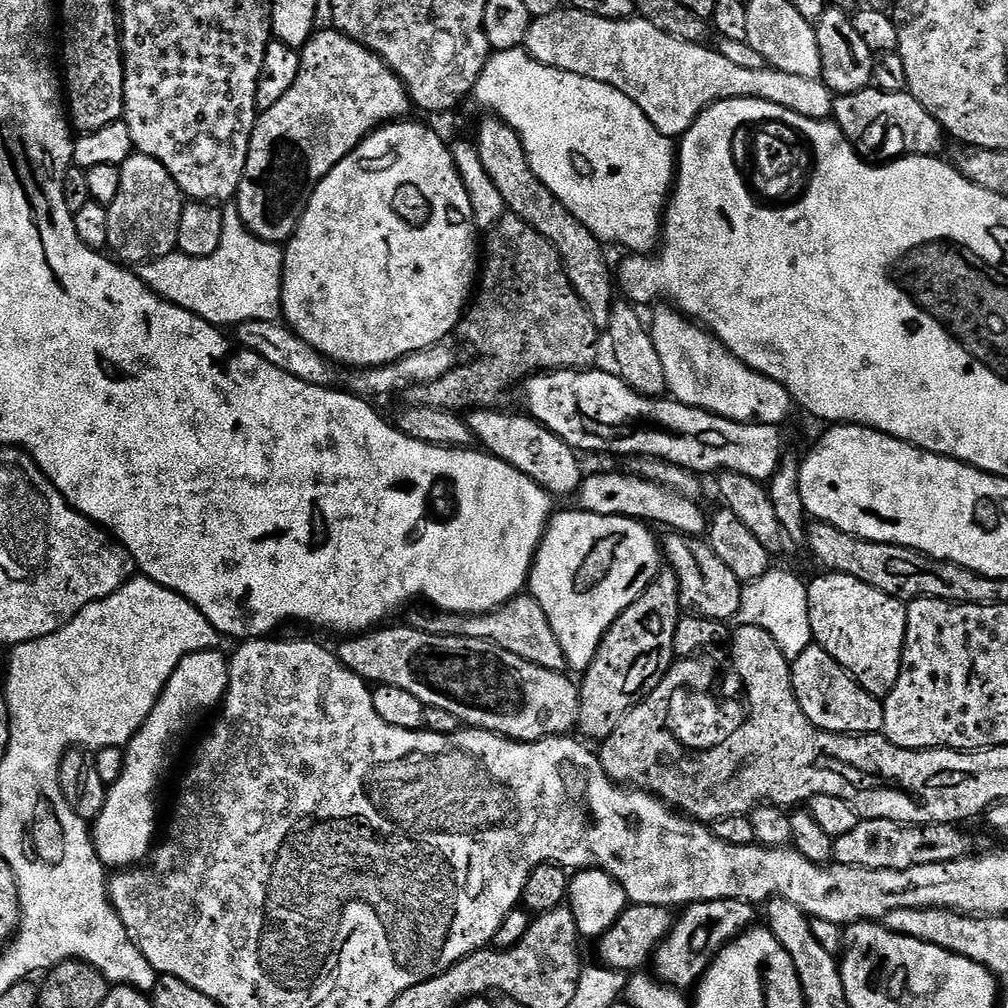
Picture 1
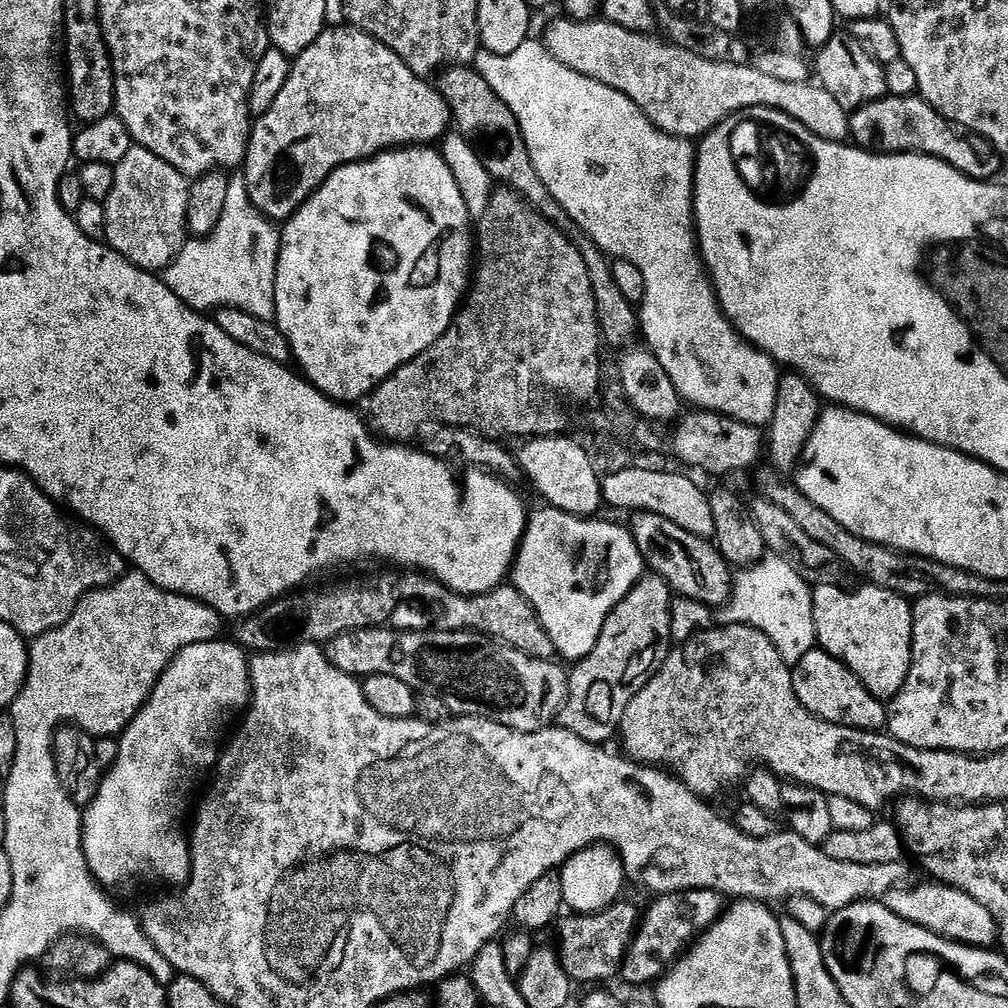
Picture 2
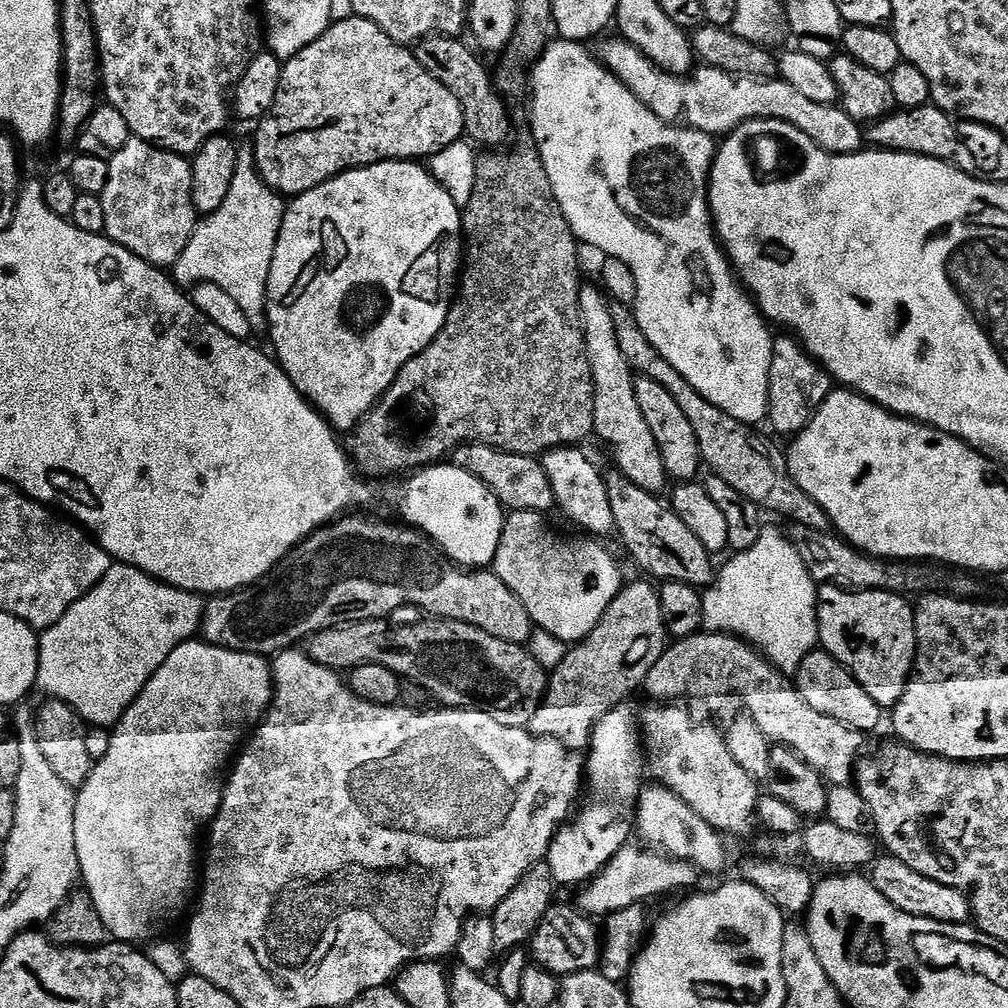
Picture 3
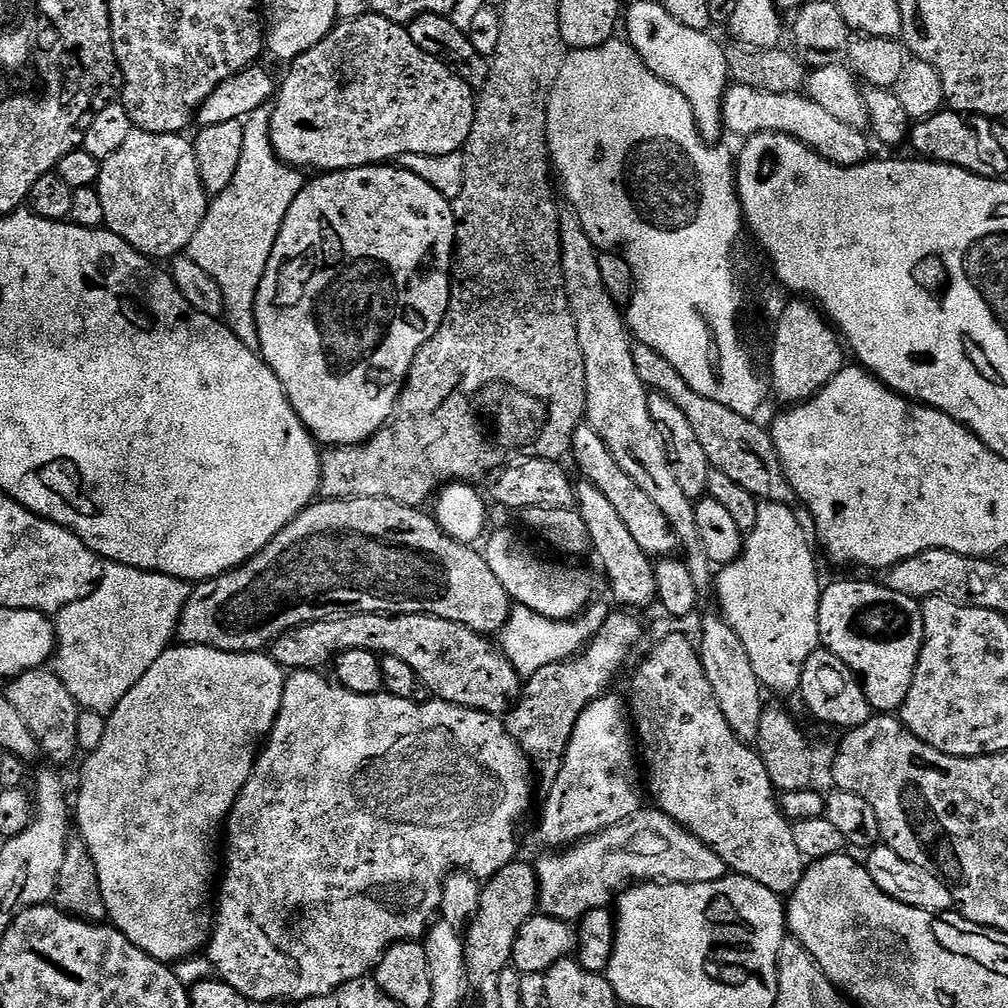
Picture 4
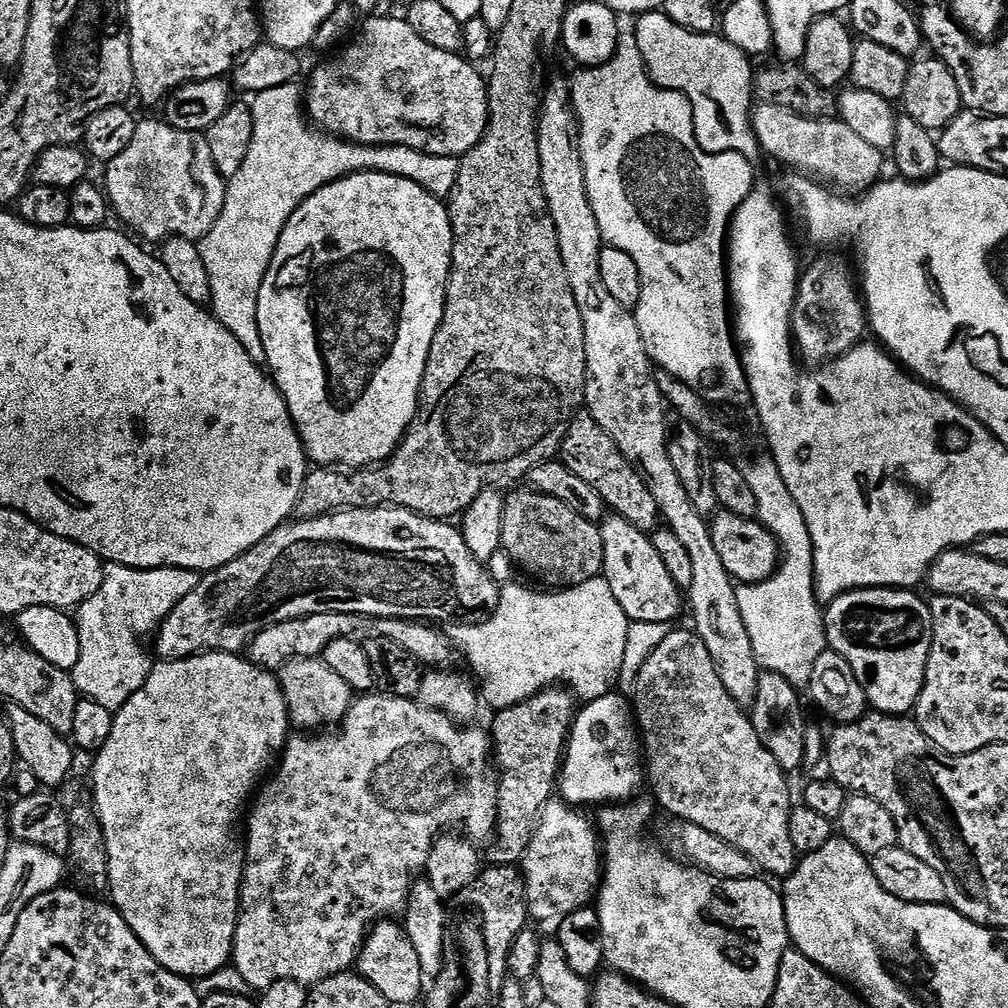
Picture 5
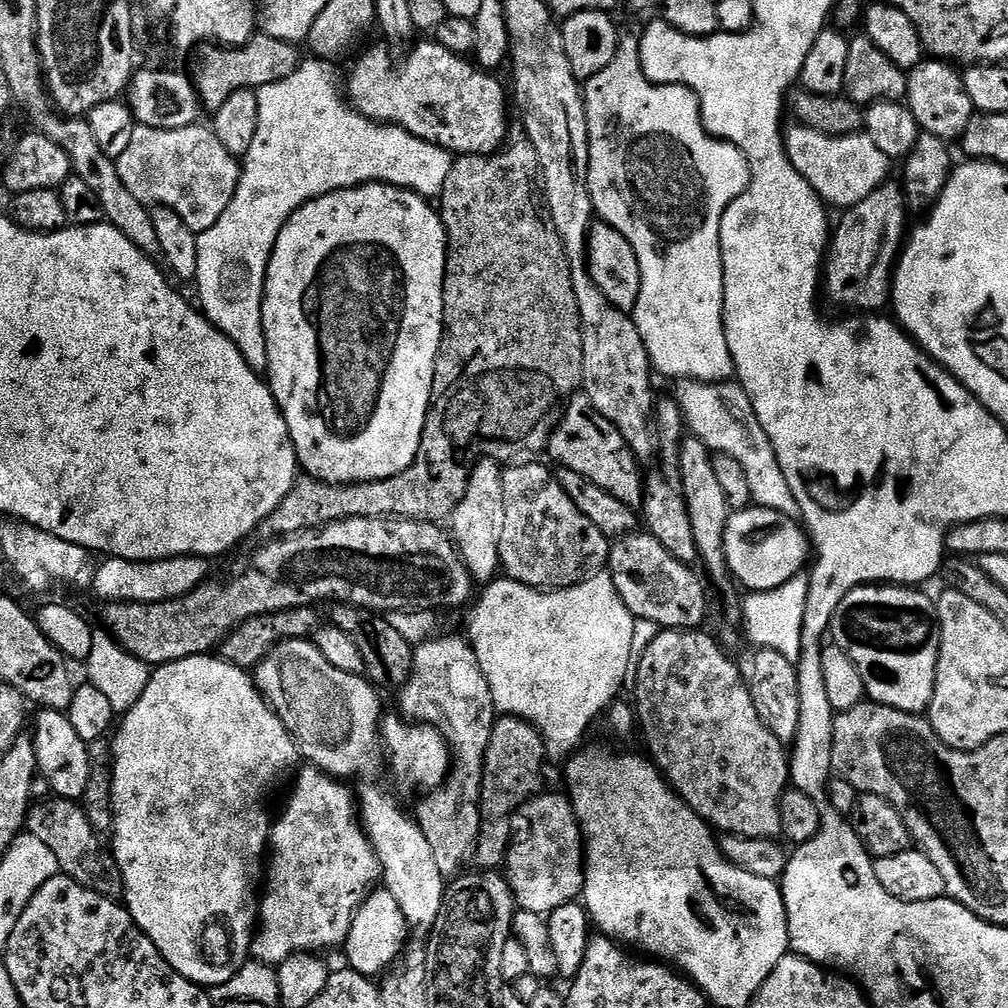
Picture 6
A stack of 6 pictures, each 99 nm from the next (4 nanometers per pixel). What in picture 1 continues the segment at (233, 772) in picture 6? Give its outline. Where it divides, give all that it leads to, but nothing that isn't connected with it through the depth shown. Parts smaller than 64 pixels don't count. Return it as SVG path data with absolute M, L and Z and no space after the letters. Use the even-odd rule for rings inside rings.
M209 650L206 652L195 652L186 658L182 658L182 662L178 662L178 670L174 670L174 674L170 678L170 682L166 682L166 686L162 690L162 694L158 698L158 702L154 706L154 710L150 710L150 718L146 718L146 722L138 730L138 734L134 734L132 741L124 748L124 766L122 768L122 778L118 778L118 782L114 782L108 788L108 797L106 798L106 806L102 806L102 814L98 814L98 818L91 825L92 845L96 848L96 853L100 861L104 863L105 869L108 870L127 870L148 859L153 851L154 845L158 840L158 832L156 836L156 795L160 792L160 783L164 780L164 775L168 772L172 760L168 756L172 756L176 752L176 732L180 732L184 728L184 719L187 716L204 716L208 711L219 709L224 703L224 695L228 693L228 661L227 655L223 656L223 651Z

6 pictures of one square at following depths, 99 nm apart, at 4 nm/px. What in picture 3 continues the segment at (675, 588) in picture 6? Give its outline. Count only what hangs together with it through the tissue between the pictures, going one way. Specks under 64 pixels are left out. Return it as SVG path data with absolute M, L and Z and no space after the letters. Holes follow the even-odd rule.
M565 446L553 448L542 457L544 469L554 490L556 508L564 511L580 527L577 529L596 538L608 538L614 532L614 510L610 510L608 481L605 473L596 469L595 462L580 451L584 450L576 446Z

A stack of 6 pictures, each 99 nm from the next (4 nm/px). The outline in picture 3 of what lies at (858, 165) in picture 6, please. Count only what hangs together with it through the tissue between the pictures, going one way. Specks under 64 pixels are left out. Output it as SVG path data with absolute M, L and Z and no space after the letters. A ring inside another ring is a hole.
M615 39L599 41L599 44L601 43L600 52L598 51L600 63L609 68L647 108L651 109L654 114L658 114L663 120L683 122L687 127L697 128L698 131L705 132L713 138L723 138L738 126L751 120L781 120L802 130L802 134L806 134L806 138L810 138L822 150L833 152L836 156L849 156L850 153L861 151L865 147L866 132L861 121L850 118L850 114L846 114L843 107L836 104L810 102L810 98L798 94L798 90L794 90L794 86L790 86L784 80L779 78L755 80L749 76L731 76L729 72L723 72L720 68L707 66L697 67L691 74L675 76L673 72L664 72L654 61L646 58L627 40Z

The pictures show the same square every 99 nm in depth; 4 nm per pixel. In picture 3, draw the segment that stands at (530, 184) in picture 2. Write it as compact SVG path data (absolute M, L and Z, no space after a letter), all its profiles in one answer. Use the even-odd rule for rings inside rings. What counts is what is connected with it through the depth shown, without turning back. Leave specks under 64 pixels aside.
M428 36L425 40L416 41L414 51L426 74L434 74L434 78L438 78L438 82L442 82L442 86L446 86L454 98L458 98L467 139L481 149L496 150L508 136L508 108L503 98L496 93L487 66L479 60L481 57L462 41L453 36Z

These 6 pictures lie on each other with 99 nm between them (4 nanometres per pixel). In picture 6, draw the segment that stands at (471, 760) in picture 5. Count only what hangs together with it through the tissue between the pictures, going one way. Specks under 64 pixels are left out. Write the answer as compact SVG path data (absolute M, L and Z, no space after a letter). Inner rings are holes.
M385 715L380 725L380 738L386 753L386 764L390 776L404 792L416 792L419 788L431 790L439 788L448 778L450 771L450 753L439 730L428 724L409 722L399 715ZM304 766L300 773L297 771L296 785L292 788L292 793L288 796L288 805L284 808L284 813L280 817L275 817L274 823L270 828L270 855L266 860L266 876L268 872L268 881L263 881L262 895L258 900L258 927L254 932L252 941L251 955L255 957L259 963L269 966L279 966L286 958L295 956L297 952L307 952L309 954L323 953L323 948L339 949L344 943L344 939L350 934L350 926L354 914L360 909L360 903L368 897L369 892L377 887L378 881L381 879L380 863L376 857L376 852L369 842L367 834L364 832L358 815L358 804L354 799L354 792L348 789L347 783L341 782L335 776L327 776L320 768Z

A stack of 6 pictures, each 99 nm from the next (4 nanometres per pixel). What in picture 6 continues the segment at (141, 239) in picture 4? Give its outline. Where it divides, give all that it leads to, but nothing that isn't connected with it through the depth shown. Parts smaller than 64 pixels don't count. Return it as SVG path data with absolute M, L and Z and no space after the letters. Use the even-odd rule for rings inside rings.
M138 126L134 135L130 138L130 146L126 146L124 153L116 159L118 178L122 178L122 186L134 194L138 202L146 206L153 205L169 208L190 230L194 233L202 233L210 230L218 218L222 218L222 210L230 206L234 194L238 190L240 181L241 161L230 154L222 142L213 134L211 127L193 126L190 128L179 128L178 130L158 130L157 128L146 128Z

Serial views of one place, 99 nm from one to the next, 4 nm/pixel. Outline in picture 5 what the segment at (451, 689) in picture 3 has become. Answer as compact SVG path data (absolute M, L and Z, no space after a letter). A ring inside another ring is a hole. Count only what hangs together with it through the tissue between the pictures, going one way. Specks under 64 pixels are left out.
M327 612L326 614L306 614L302 618L290 618L286 622L278 622L274 626L266 626L255 638L250 641L246 649L247 659L259 668L266 669L267 672L275 673L286 662L297 660L298 658L310 658L315 660L323 657L326 646L334 642L334 638L343 636L355 637L356 632L371 633L373 636L385 636L394 638L398 646L410 650L410 654L421 665L432 670L440 670L452 660L454 649L452 641L448 639L439 627L428 622L417 622L415 620L382 620L379 618L369 619L366 616L355 616L354 614L342 614L341 612Z

